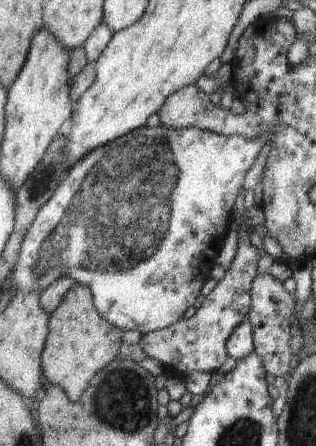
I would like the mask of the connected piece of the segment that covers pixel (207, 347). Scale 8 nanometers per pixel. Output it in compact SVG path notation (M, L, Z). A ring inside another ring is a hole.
M247 222L240 225L236 255L230 268L210 294L205 296L204 302L191 318L184 318L166 328L141 335L139 344L146 356L164 366L162 380L172 376L186 379L192 372L219 372L222 364L228 360L226 341L232 330L247 318L251 307L250 289L257 275L256 265L259 259L258 250L251 243L253 231L253 226Z

